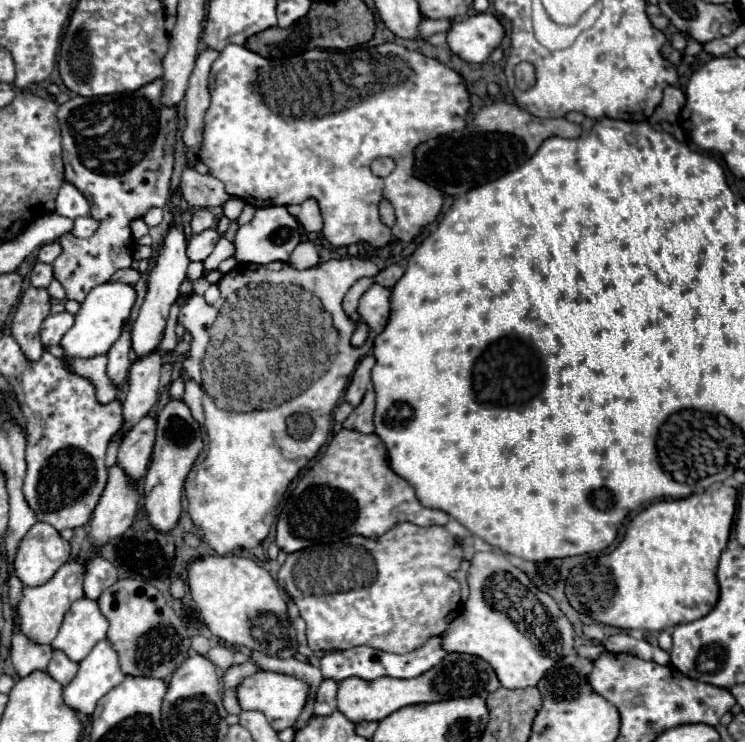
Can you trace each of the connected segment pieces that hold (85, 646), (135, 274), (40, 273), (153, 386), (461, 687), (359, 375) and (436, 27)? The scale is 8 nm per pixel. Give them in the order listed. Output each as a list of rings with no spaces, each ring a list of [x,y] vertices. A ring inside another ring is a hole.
[[[82,597],[72,603],[64,623],[52,641],[52,649],[62,649],[72,661],[82,661],[92,647],[106,637],[108,619],[100,613],[96,601]]]
[[[120,269],[114,273],[114,281],[122,281],[122,283],[130,283],[130,285],[136,285],[138,281],[142,279],[142,273],[138,269]]]
[[[38,261],[32,269],[32,275],[30,275],[30,283],[34,287],[48,287],[50,281],[53,279],[53,269],[48,263],[42,263]]]
[[[156,347],[156,353],[152,357],[136,357],[136,361],[130,367],[130,387],[128,397],[124,401],[124,425],[114,439],[122,437],[128,429],[132,429],[144,415],[148,415],[158,401],[158,379],[160,379],[160,367],[162,367],[162,353],[160,347]]]
[[[448,653],[438,667],[422,673],[414,679],[394,679],[394,677],[380,677],[374,681],[364,681],[360,677],[348,677],[338,685],[338,709],[354,723],[360,721],[382,721],[390,713],[416,703],[432,703],[444,701],[452,697],[472,697],[472,695],[490,695],[500,687],[500,681],[490,667],[480,657],[462,655],[462,653]]]
[[[366,355],[360,361],[360,365],[356,367],[356,371],[352,375],[352,381],[350,381],[350,385],[346,389],[346,395],[344,395],[344,401],[350,403],[352,407],[360,405],[360,401],[362,401],[362,397],[364,397],[368,385],[370,385],[370,371],[372,371],[374,363],[376,363],[376,359],[372,355]]]
[[[422,19],[418,25],[418,35],[420,37],[430,37],[434,33],[442,33],[450,27],[450,21],[434,21],[434,19]]]

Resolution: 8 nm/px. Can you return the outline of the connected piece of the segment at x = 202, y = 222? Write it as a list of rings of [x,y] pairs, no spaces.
[[[198,209],[194,215],[192,215],[192,221],[190,221],[190,227],[192,227],[192,235],[198,235],[202,233],[204,229],[210,229],[214,225],[216,217],[210,209]]]

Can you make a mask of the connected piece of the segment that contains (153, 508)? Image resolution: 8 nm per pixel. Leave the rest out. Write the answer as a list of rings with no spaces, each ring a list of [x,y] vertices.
[[[182,399],[168,401],[164,409],[158,413],[156,421],[158,421],[158,429],[156,429],[152,463],[144,477],[146,511],[150,515],[150,523],[154,525],[154,529],[172,531],[180,517],[180,495],[182,495],[184,479],[202,449],[202,431]]]

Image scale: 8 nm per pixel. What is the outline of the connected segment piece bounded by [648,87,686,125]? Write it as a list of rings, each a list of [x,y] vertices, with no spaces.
[[[666,87],[666,89],[664,89],[664,99],[662,99],[662,103],[656,107],[654,115],[652,115],[648,121],[650,121],[652,125],[662,123],[662,121],[674,123],[674,121],[678,119],[678,115],[680,115],[684,103],[686,103],[686,95],[684,95],[678,87]]]

